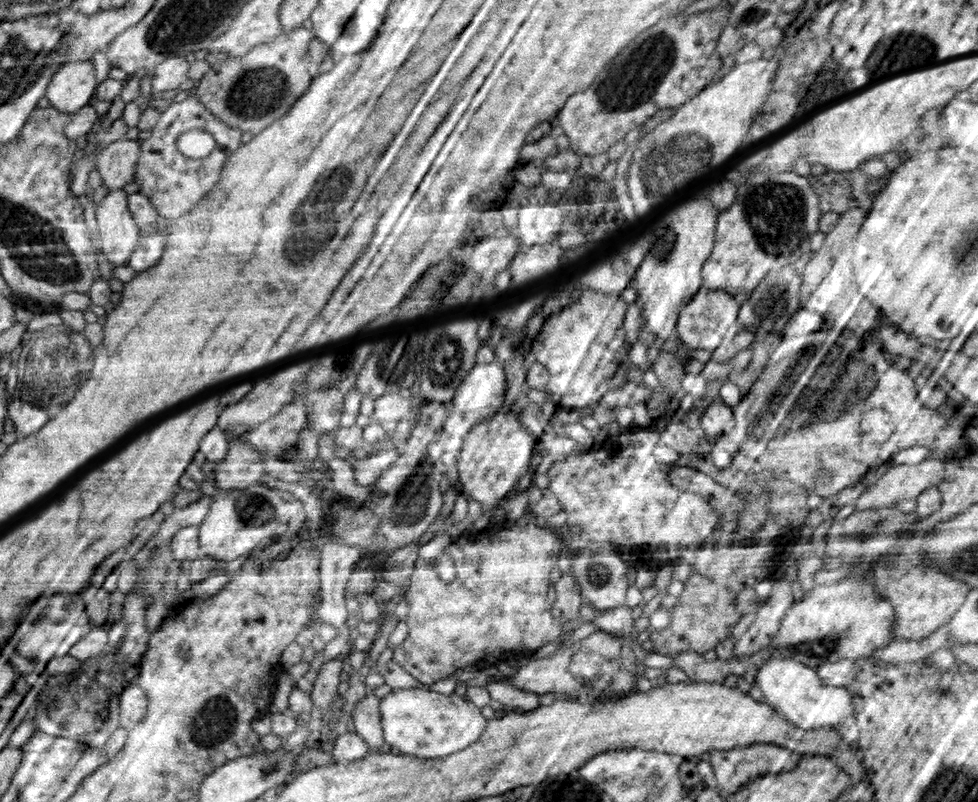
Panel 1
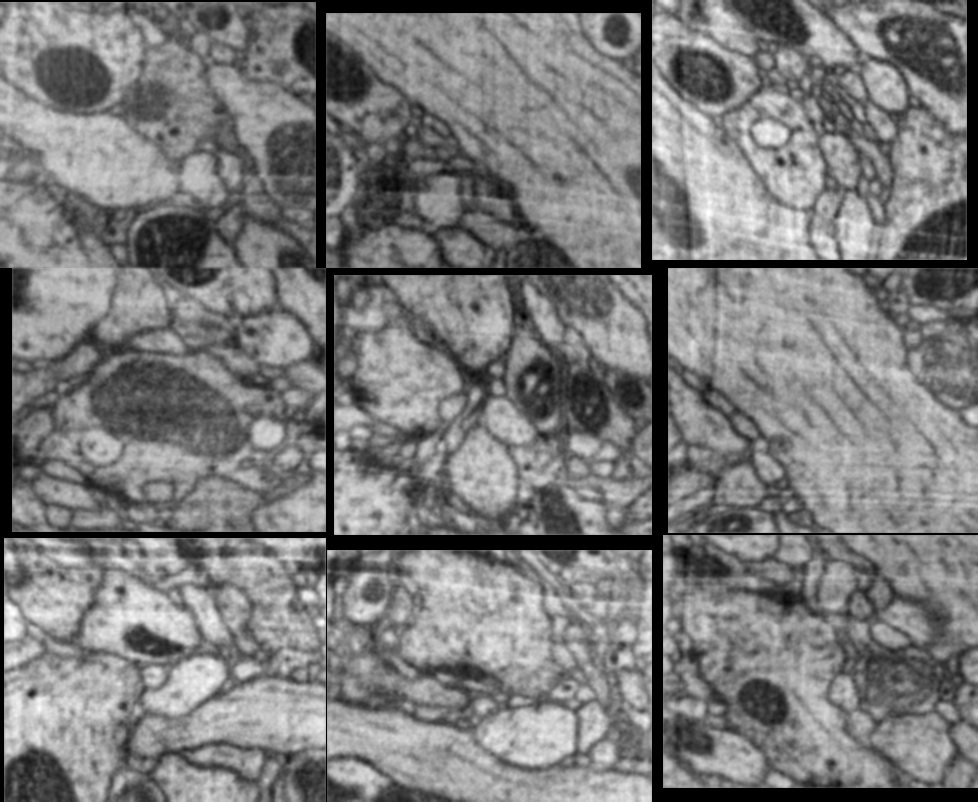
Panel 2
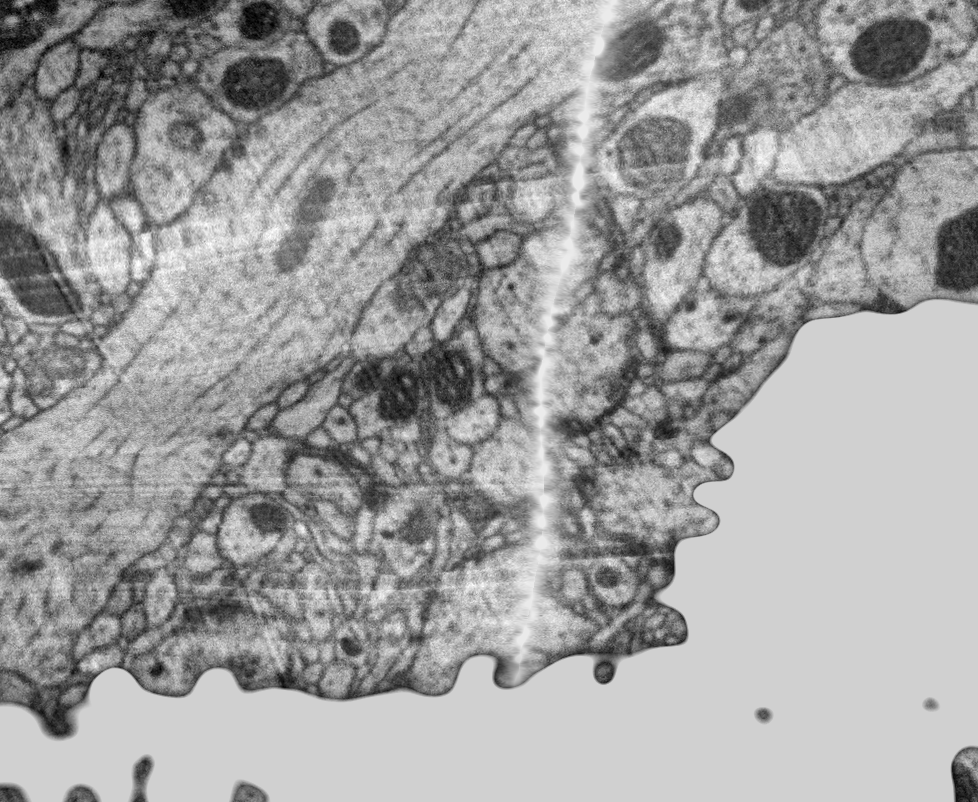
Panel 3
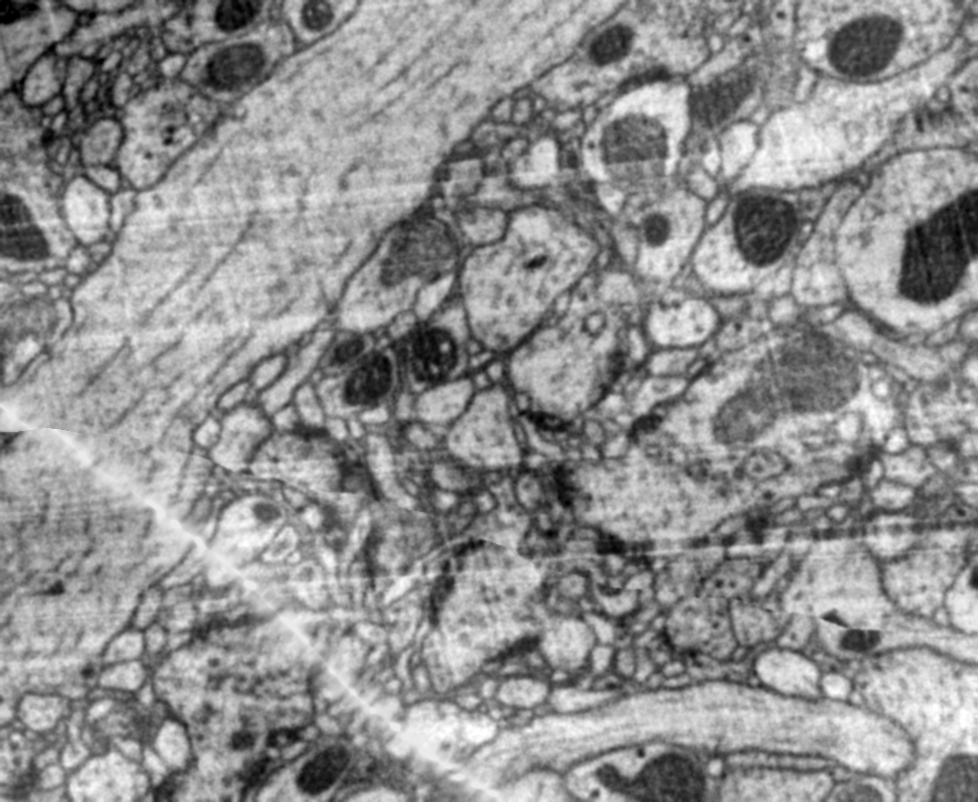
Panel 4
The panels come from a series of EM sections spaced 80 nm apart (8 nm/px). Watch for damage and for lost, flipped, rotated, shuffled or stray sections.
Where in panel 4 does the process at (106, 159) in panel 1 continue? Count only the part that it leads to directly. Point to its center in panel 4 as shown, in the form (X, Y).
(101, 141)

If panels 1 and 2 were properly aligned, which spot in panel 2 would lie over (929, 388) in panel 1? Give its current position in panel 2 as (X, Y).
(42, 410)

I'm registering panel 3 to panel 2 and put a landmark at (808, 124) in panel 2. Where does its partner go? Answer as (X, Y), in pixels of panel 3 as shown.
(142, 116)

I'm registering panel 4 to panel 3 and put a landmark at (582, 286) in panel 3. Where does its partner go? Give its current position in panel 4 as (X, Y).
(576, 281)

